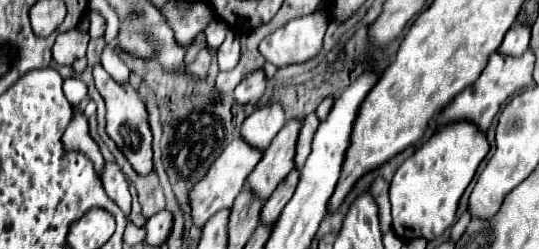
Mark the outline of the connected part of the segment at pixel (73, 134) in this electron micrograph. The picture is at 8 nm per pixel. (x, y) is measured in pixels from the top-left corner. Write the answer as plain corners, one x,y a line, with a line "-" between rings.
76,111
76,119
72,119
72,125
64,131
61,141
66,151
78,151
86,155
94,163
96,175
102,177
104,157
98,151
98,145
88,135
88,119
80,111

